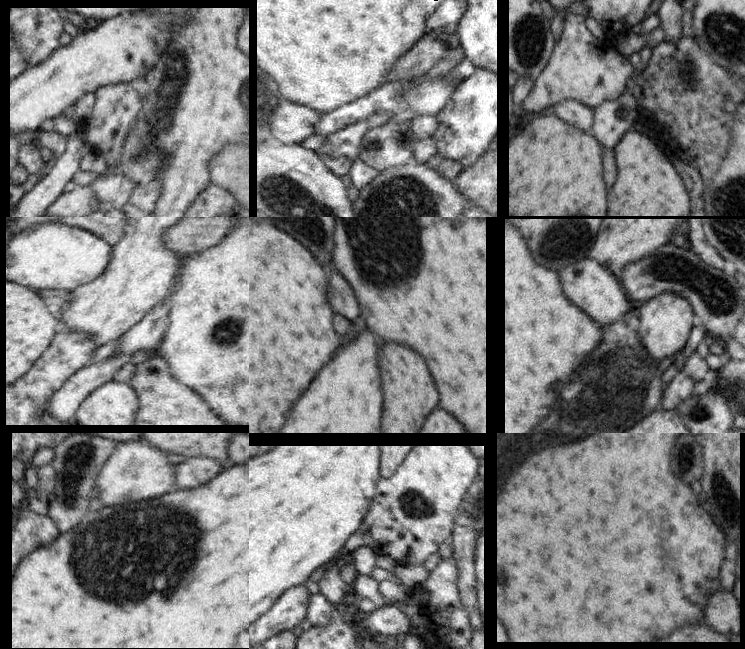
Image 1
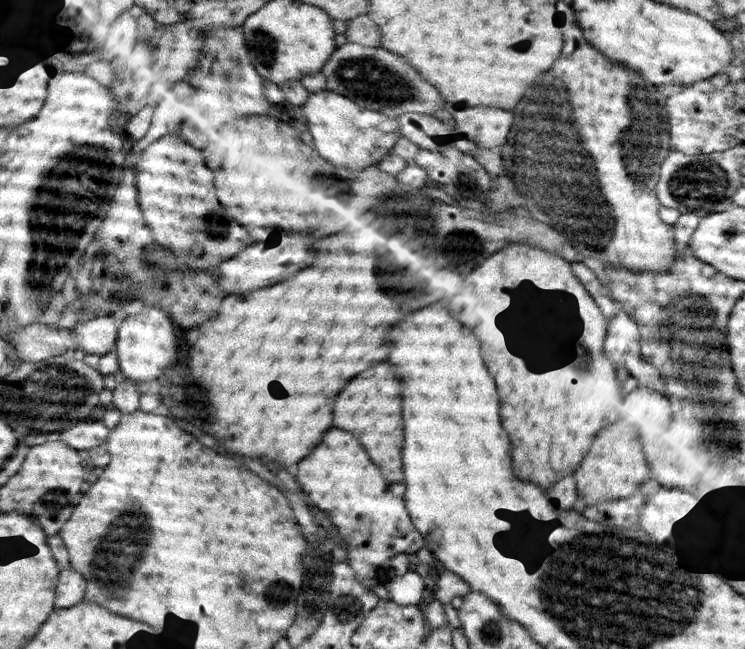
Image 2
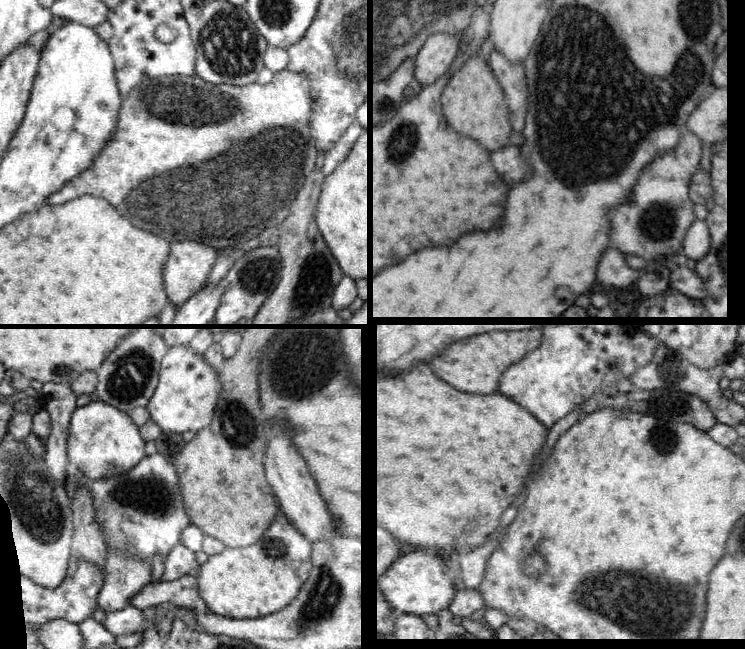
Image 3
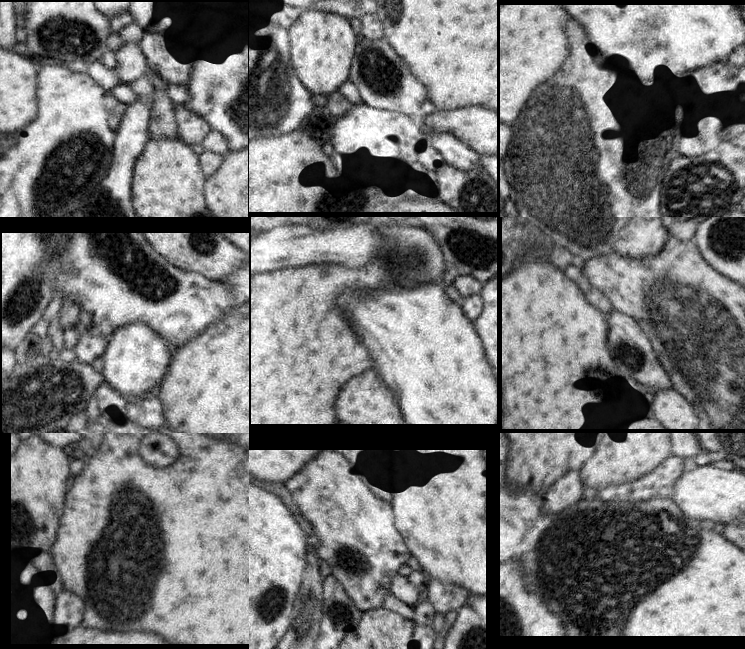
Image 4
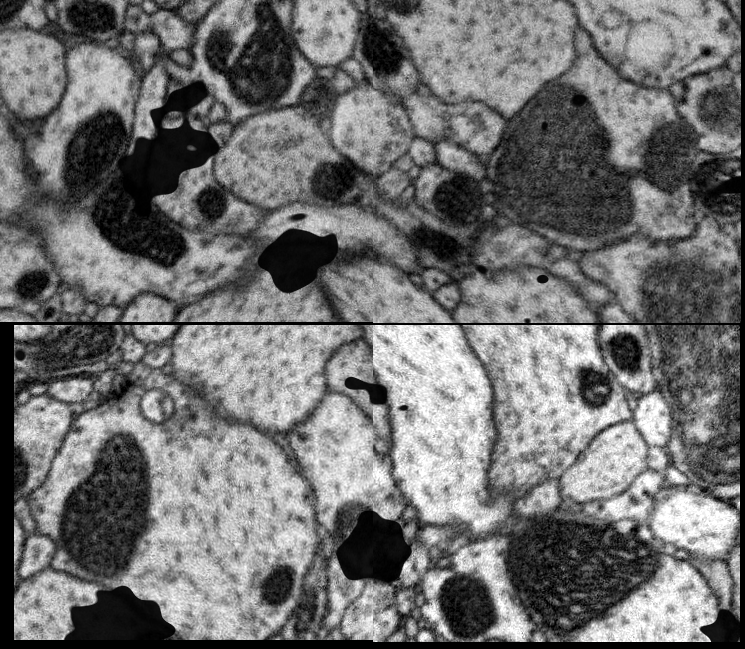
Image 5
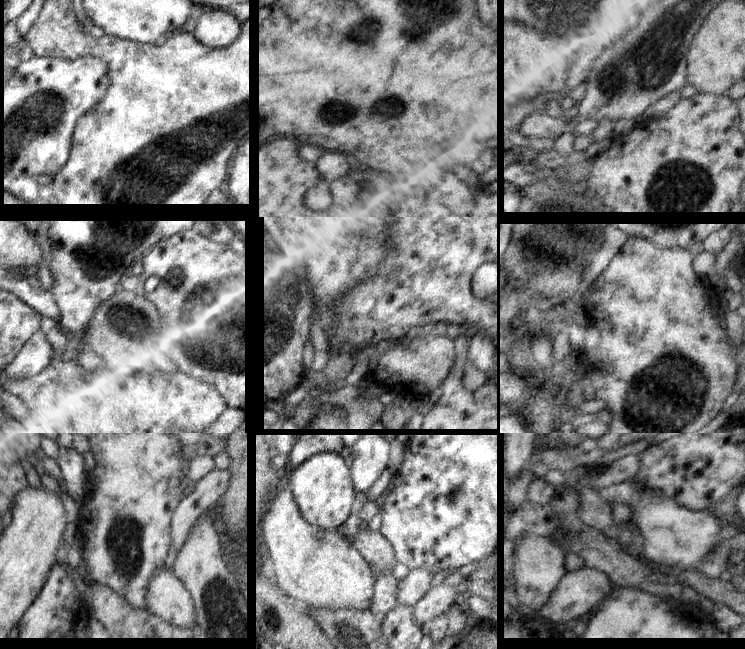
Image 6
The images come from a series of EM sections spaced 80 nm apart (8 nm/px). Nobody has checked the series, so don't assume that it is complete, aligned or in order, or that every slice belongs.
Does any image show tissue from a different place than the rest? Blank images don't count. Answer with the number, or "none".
6

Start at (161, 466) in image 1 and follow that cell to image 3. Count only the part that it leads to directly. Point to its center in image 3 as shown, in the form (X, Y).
(520, 7)

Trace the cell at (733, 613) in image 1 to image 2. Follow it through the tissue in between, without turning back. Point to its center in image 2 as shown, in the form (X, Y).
(72, 591)

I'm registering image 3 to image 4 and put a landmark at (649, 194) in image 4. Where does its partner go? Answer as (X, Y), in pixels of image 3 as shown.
(236, 94)

